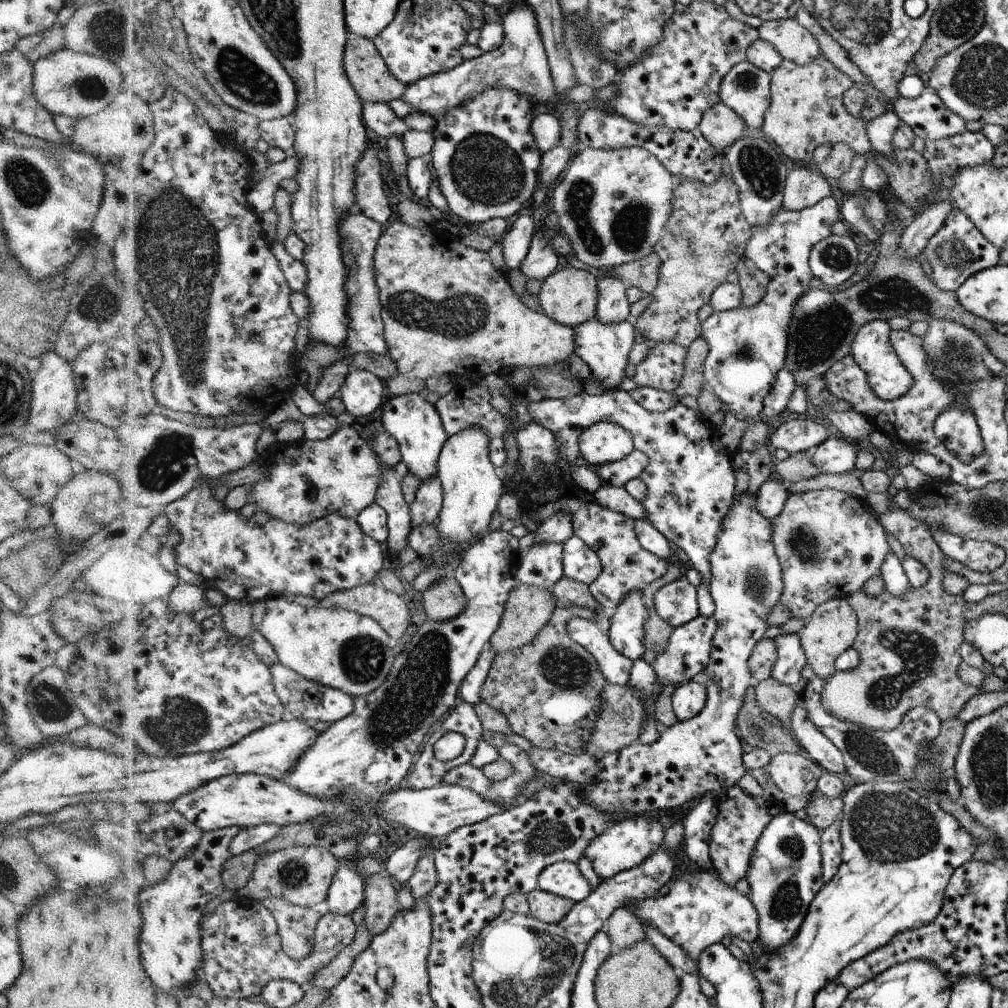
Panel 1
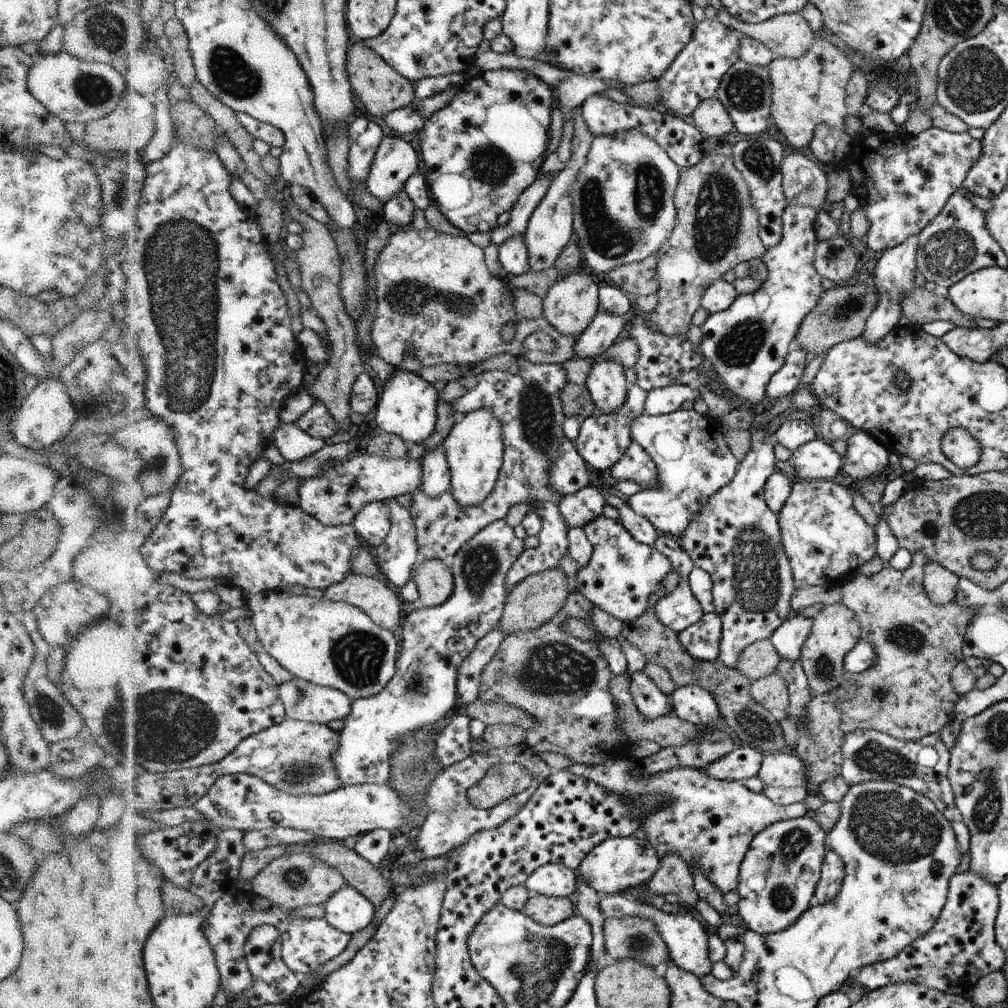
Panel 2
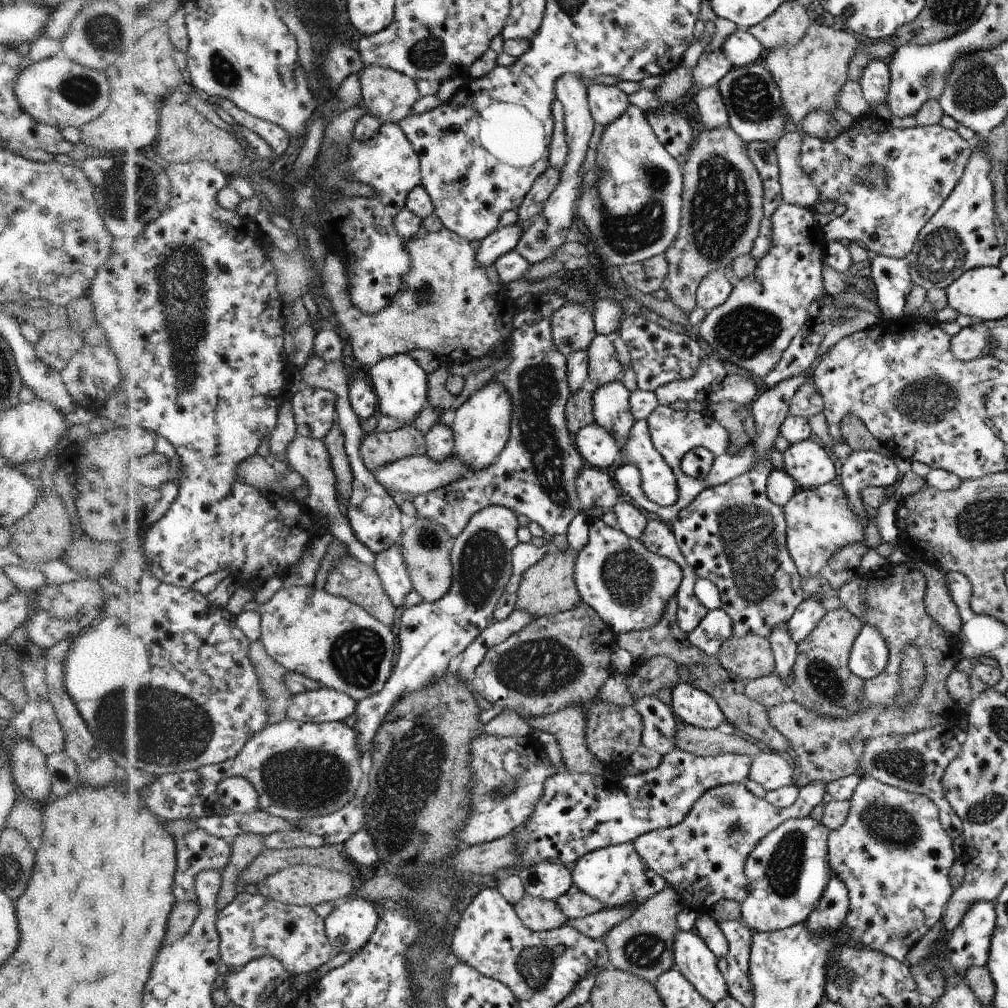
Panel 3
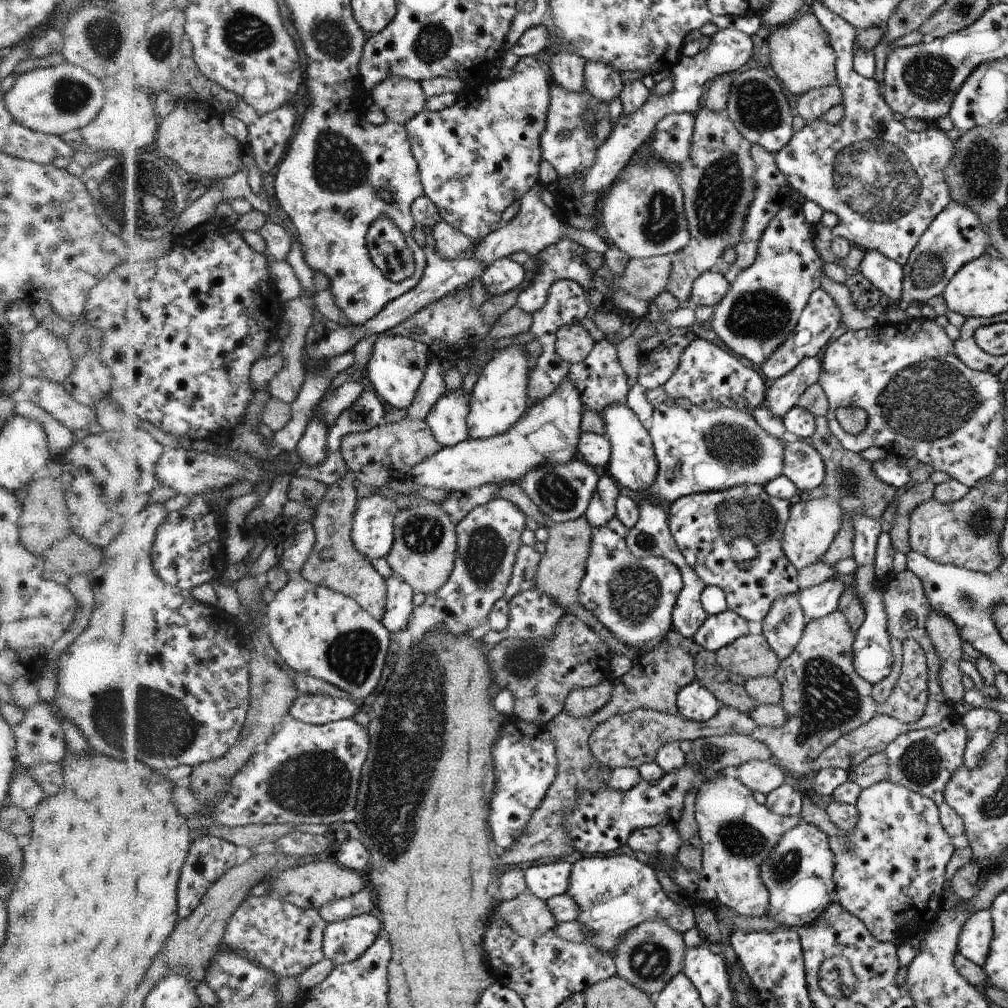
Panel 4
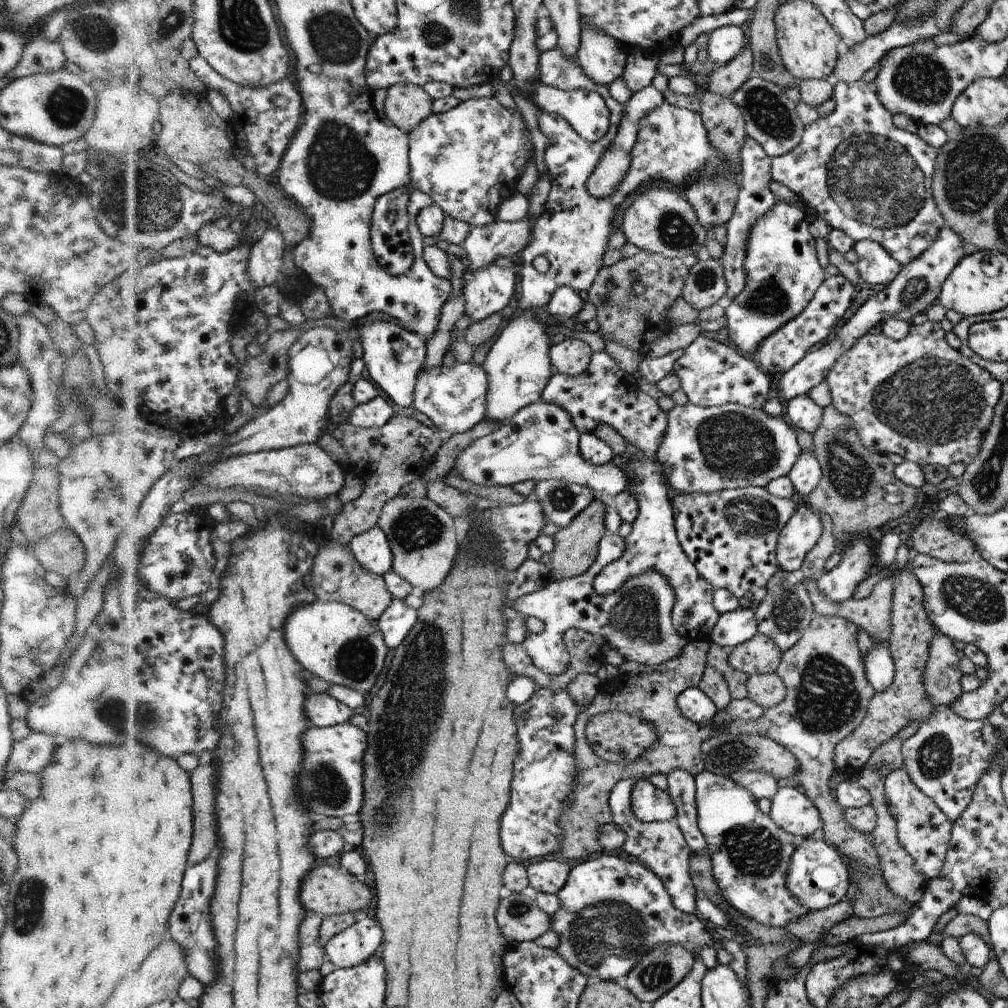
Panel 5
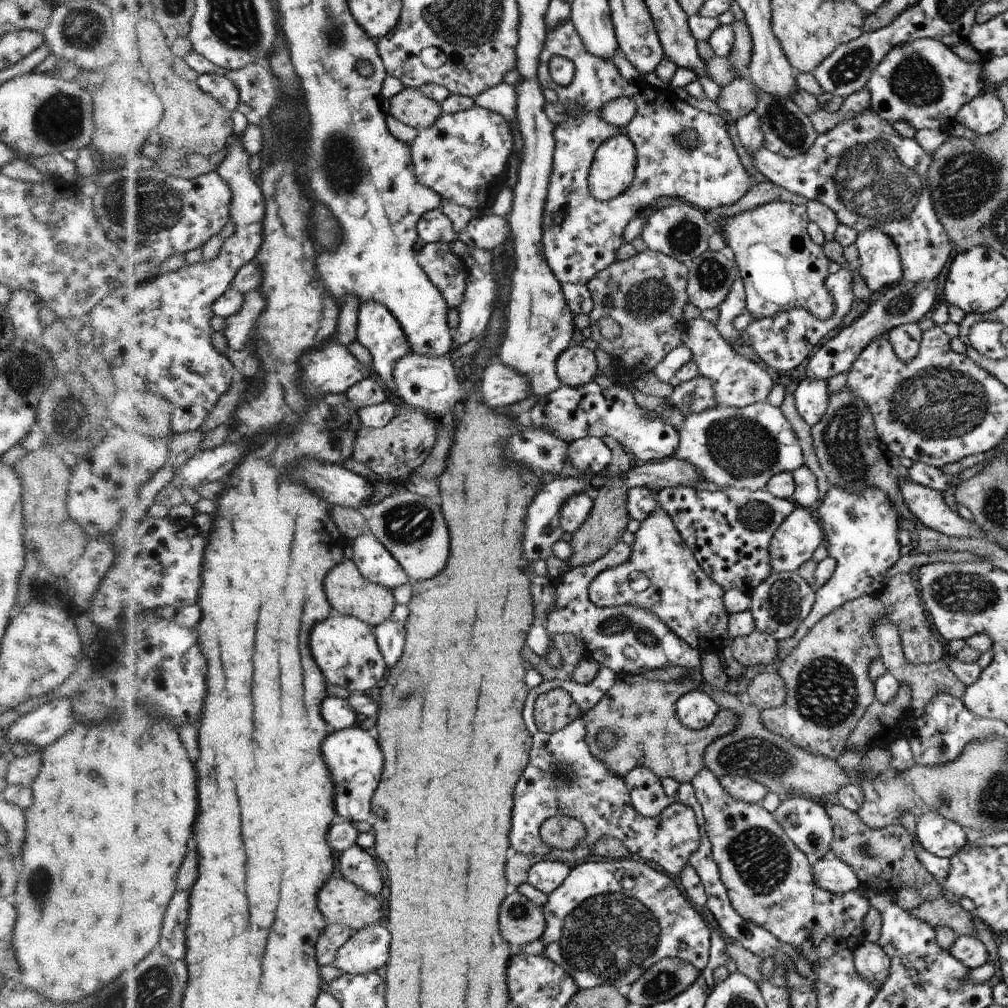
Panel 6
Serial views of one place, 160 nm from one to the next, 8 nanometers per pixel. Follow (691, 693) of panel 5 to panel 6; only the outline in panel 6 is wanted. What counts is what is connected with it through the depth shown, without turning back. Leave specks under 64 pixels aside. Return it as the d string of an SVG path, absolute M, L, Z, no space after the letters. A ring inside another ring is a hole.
M700 690L689 691L676 698L674 707L680 722L695 731L710 726L721 709L715 699Z

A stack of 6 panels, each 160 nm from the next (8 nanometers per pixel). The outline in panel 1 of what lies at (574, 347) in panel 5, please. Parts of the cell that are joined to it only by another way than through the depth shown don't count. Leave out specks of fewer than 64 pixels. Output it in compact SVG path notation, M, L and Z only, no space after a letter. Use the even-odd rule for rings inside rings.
M570 263L564 269L557 269L545 278L537 295L544 314L549 315L557 323L576 328L592 320L597 313L597 301L600 299L599 280L588 270L576 268Z

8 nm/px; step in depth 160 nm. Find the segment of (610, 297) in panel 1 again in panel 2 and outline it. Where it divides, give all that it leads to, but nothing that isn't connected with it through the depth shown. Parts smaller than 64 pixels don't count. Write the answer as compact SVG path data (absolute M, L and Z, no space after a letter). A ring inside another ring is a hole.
M598 312L594 322L581 334L573 346L574 357L596 357L615 343L618 334L625 334L627 324L621 316Z

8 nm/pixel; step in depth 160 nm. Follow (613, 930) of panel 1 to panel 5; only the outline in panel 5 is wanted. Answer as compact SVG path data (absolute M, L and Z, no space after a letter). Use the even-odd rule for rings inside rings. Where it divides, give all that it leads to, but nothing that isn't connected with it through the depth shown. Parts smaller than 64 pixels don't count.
M659 945L627 975L626 988L649 1007L688 975L693 964L693 954L683 946Z

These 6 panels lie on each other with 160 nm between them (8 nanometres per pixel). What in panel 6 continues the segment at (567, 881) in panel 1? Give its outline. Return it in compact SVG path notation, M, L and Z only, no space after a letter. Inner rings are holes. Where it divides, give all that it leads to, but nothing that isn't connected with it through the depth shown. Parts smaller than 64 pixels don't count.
M541 861L529 870L527 882L544 894L556 892L567 880L570 868L560 861Z

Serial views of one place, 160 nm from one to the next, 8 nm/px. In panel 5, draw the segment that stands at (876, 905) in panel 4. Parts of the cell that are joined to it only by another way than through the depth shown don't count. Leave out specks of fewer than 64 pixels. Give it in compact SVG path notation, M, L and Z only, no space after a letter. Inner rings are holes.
M904 764L885 776L885 795L894 805L897 835L900 844L915 860L915 867L927 876L927 882L941 873L948 856L954 822L945 812L913 781Z

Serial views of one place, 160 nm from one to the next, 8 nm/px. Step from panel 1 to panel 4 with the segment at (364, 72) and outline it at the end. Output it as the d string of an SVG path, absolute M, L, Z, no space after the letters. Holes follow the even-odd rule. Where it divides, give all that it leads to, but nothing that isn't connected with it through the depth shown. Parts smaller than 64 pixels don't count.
M393 75L375 86L370 102L376 103L384 111L388 121L394 121L401 125L408 124L417 114L428 107L428 98L421 83Z

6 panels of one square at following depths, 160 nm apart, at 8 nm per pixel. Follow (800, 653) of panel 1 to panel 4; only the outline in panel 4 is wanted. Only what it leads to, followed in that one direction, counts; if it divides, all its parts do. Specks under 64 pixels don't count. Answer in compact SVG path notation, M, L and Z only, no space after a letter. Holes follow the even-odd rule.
M838 576L830 577L816 586L806 587L798 592L799 602L808 620L836 611L838 600L844 592L844 584L838 580Z

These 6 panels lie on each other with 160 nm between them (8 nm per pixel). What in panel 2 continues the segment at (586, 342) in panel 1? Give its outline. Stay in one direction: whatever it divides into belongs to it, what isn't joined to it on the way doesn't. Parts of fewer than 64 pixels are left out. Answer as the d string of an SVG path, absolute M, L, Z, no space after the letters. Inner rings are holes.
M601 355L592 357L594 366L589 372L585 387L597 406L597 413L609 415L616 413L624 404L629 384L626 382L624 368L620 363L599 360L599 356Z

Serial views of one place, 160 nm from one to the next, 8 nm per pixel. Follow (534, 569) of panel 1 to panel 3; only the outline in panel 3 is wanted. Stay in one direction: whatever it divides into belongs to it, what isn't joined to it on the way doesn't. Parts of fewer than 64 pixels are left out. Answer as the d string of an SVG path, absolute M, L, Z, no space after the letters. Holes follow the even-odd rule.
M544 291L536 294L530 304L513 318L510 364L492 378L492 381L500 381L513 398L511 437L504 452L489 467L432 493L418 495L413 500L417 516L445 526L452 539L465 529L473 514L490 505L508 507L543 526L544 538L548 541L545 547L535 547L529 542L513 549L513 572L505 592L497 602L493 614L495 622L502 622L510 616L515 609L523 574L550 548L554 548L553 536L566 534L573 518L582 512L576 477L585 462L565 418L565 406L571 395L568 358L556 348L551 326L551 314L567 302L562 291Z

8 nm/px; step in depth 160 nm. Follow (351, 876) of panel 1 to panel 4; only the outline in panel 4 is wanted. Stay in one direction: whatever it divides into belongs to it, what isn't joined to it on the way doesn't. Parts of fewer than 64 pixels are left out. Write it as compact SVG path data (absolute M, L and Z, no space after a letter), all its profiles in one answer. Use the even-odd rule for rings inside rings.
M373 913L329 923L325 938L327 958L337 965L358 961L373 948L380 930L380 920Z

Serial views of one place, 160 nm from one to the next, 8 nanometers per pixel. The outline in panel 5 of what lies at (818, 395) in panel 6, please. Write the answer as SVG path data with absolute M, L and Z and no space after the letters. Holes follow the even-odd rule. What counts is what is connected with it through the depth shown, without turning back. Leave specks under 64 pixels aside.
M808 394L791 398L786 402L785 408L785 415L797 430L802 429L813 434L821 425L824 410Z

